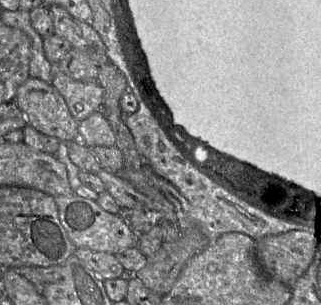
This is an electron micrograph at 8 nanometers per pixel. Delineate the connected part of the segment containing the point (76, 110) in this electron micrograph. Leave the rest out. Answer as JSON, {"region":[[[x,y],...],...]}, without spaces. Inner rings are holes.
{"region":[[[55,69],[51,84],[64,97],[72,116],[80,122],[96,111],[102,112],[103,89],[97,80],[74,80]]]}

